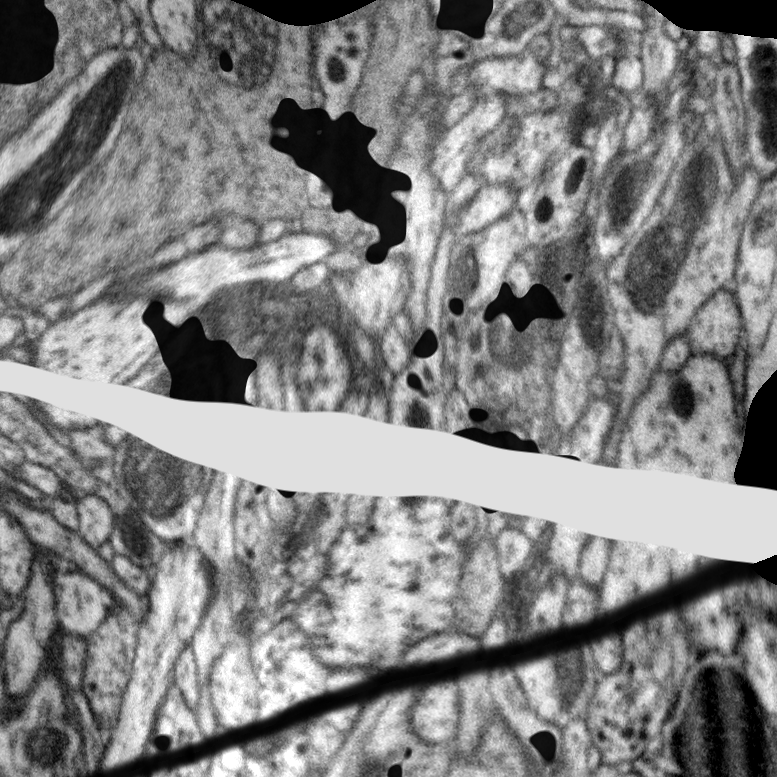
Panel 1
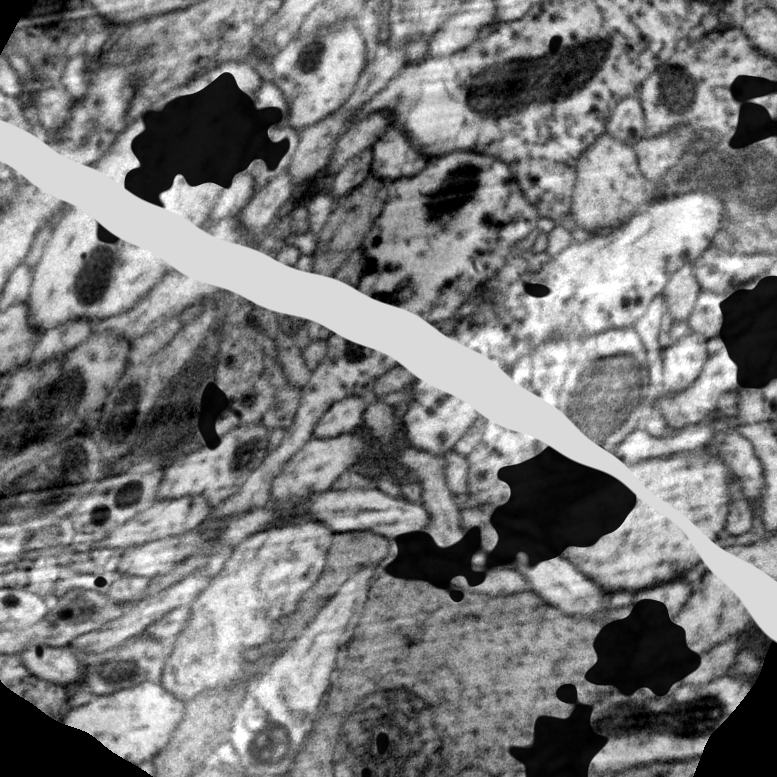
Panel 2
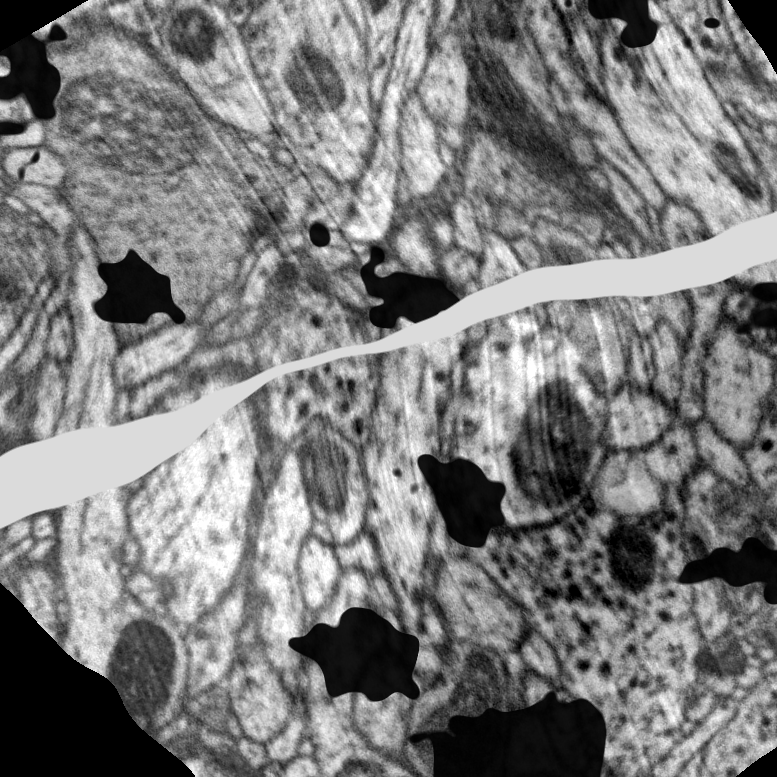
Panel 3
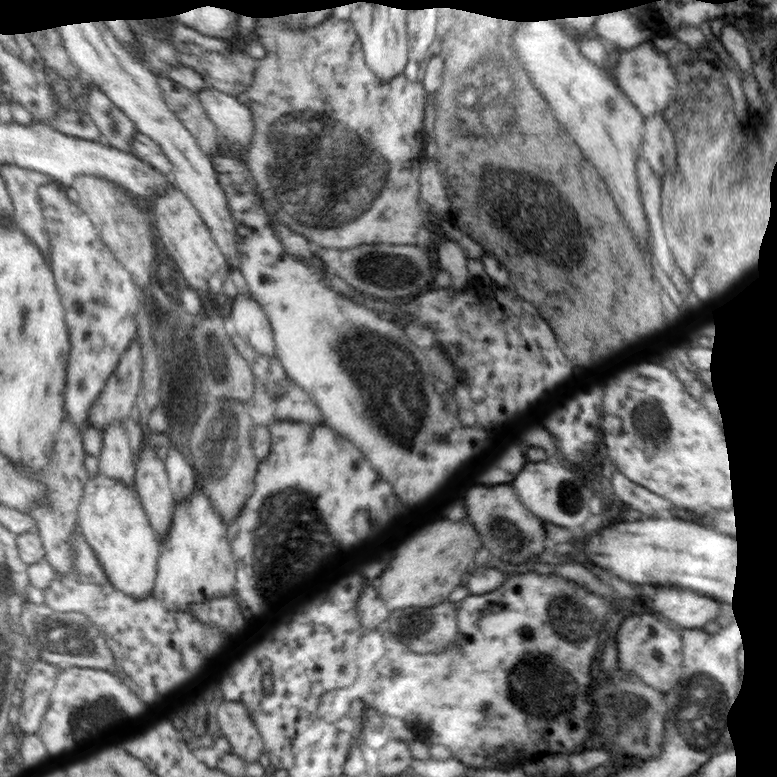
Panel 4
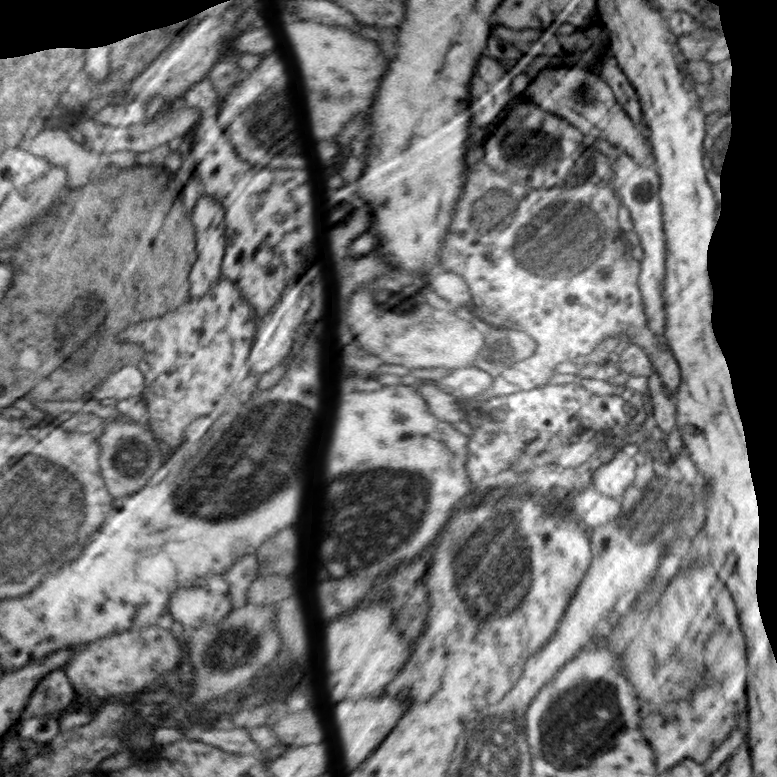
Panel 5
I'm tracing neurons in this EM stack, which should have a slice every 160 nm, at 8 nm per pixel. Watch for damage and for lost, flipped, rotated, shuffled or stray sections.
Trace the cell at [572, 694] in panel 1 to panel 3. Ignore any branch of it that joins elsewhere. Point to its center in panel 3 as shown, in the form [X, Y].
[739, 385]

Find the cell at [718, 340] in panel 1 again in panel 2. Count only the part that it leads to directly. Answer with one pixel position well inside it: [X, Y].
[9, 341]

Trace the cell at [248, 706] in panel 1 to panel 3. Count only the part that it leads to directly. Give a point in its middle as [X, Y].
[472, 605]

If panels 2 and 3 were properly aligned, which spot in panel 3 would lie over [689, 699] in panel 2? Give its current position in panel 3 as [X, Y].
[38, 397]

